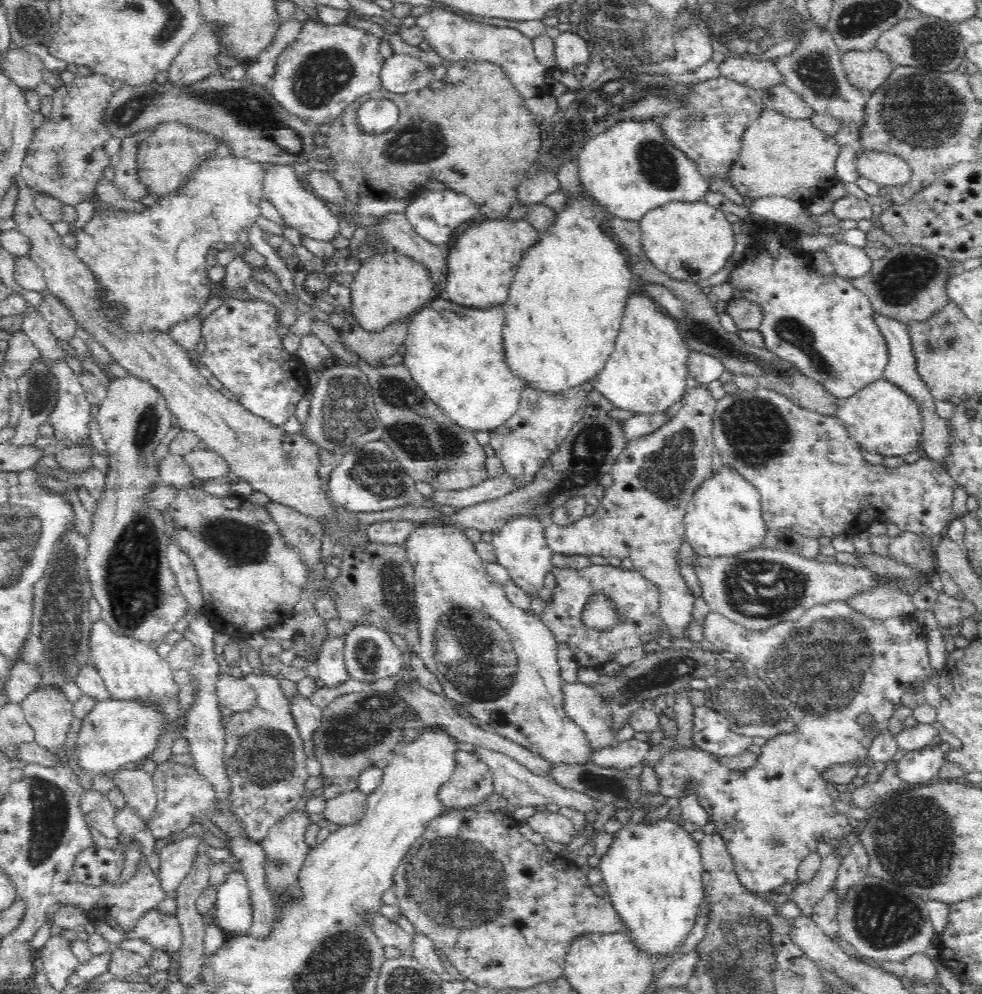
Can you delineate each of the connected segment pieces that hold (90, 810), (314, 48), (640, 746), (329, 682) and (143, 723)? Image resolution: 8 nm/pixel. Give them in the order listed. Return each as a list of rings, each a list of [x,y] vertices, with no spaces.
[[[94,788],[84,790],[80,803],[81,812],[90,828],[96,828],[106,838],[119,836],[119,830],[113,824],[117,809],[107,794]]]
[[[305,21],[300,34],[295,36],[277,57],[275,75],[269,87],[271,95],[285,111],[306,124],[331,125],[361,96],[382,88],[380,72],[385,59],[379,54],[379,42],[380,39],[372,33],[350,27],[346,23],[326,25]]]
[[[632,737],[621,742],[615,748],[596,749],[595,762],[597,766],[627,771],[644,764],[651,746],[648,742],[640,742]]]
[[[346,635],[329,636],[322,645],[314,674],[325,686],[336,686],[349,679],[345,667],[345,640]]]
[[[110,698],[98,701],[81,719],[80,732],[74,748],[76,762],[92,777],[114,776],[125,764],[150,758],[159,740],[159,725],[160,718],[152,707]]]

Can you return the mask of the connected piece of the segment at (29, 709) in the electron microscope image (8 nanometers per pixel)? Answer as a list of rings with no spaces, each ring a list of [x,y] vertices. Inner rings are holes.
[[[43,684],[30,690],[20,706],[42,747],[54,752],[64,742],[73,718],[73,703],[58,684]]]

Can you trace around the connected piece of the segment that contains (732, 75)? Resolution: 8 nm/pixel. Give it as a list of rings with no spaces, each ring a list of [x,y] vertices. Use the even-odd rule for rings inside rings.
[[[726,57],[719,64],[719,70],[722,76],[759,91],[772,86],[772,84],[783,83],[780,72],[776,70],[772,59],[754,60]]]

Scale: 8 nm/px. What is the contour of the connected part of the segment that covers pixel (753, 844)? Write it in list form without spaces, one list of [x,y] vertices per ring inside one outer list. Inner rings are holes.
[[[847,602],[817,604],[809,608],[796,621],[781,621],[780,624],[772,625],[770,628],[764,630],[748,629],[736,621],[730,620],[727,616],[722,616],[711,610],[705,618],[704,634],[706,640],[705,645],[708,646],[709,649],[717,653],[721,651],[733,652],[737,658],[743,662],[746,669],[755,672],[756,676],[759,676],[770,687],[771,692],[777,697],[777,702],[780,702],[795,720],[798,733],[794,735],[780,734],[780,736],[774,736],[772,740],[768,740],[762,747],[762,754],[758,756],[758,764],[750,768],[748,772],[732,772],[720,763],[720,757],[699,750],[694,746],[688,747],[686,745],[678,745],[677,743],[658,760],[658,763],[653,767],[653,772],[659,781],[659,792],[664,797],[675,798],[681,801],[684,796],[693,796],[693,799],[697,800],[697,804],[700,804],[700,807],[705,811],[705,815],[709,817],[709,822],[716,826],[716,834],[724,839],[725,846],[734,863],[736,877],[742,886],[755,895],[773,892],[785,884],[792,884],[799,881],[800,865],[807,856],[818,853],[818,844],[826,842],[833,844],[833,846],[838,846],[841,842],[840,840],[848,840],[848,838],[852,836],[852,832],[858,832],[854,827],[850,826],[849,816],[842,815],[842,813],[836,809],[836,802],[832,800],[832,796],[829,796],[826,787],[827,781],[823,779],[822,775],[829,767],[835,767],[840,764],[850,764],[856,767],[868,764],[874,743],[880,736],[884,736],[888,731],[890,718],[892,718],[892,714],[902,706],[900,700],[902,700],[902,696],[906,694],[908,686],[912,686],[912,684],[923,684],[923,686],[928,684],[931,678],[936,676],[938,668],[932,666],[929,649],[927,648],[926,631],[923,630],[920,622],[916,621],[914,614],[908,613],[907,615],[886,619],[885,621],[874,621],[854,613],[854,611],[848,607]],[[862,712],[872,714],[872,720],[866,722],[866,724],[860,724],[860,722],[858,722],[858,715],[862,714]]]

